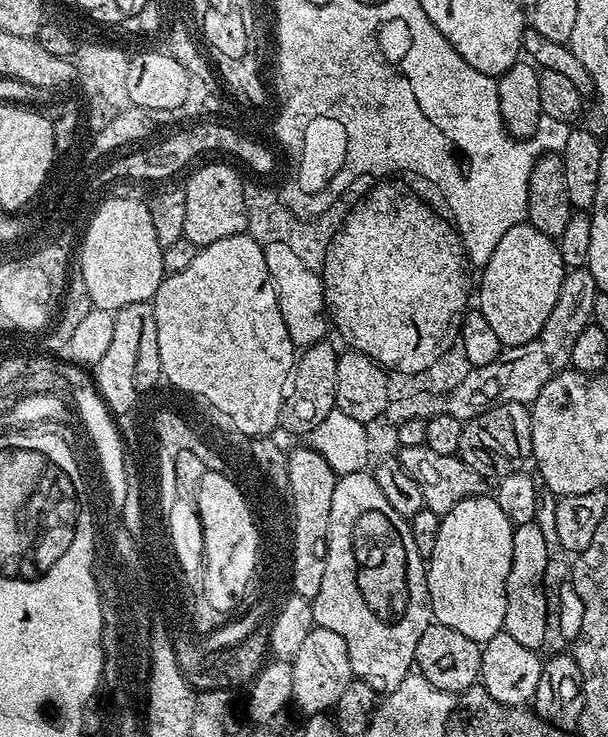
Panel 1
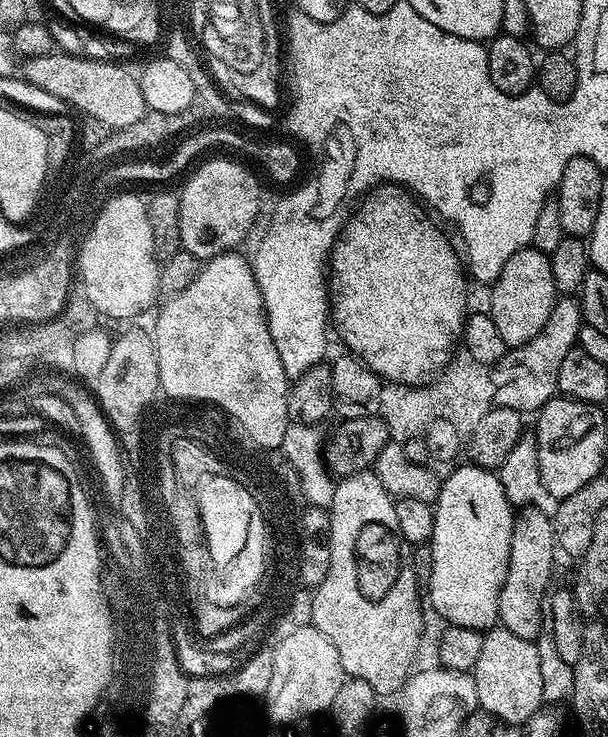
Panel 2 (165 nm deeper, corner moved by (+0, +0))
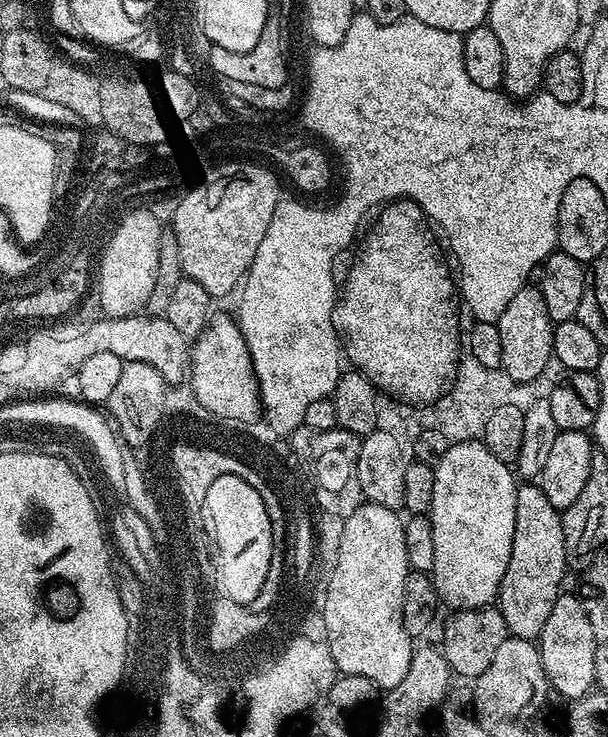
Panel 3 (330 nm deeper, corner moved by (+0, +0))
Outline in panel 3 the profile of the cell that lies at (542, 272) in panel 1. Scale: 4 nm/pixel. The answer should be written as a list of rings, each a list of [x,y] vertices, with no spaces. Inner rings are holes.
[[[526,286],[510,298],[506,310],[502,310],[502,318],[495,323],[498,334],[502,338],[502,362],[500,367],[510,378],[520,384],[528,384],[554,359],[552,354],[553,323],[550,314],[546,314],[546,302],[542,298],[539,287]]]

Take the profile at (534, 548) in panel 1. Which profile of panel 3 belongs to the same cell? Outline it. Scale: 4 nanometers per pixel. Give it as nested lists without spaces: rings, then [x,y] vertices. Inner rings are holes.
[[[524,482],[517,487],[514,502],[514,542],[510,562],[500,583],[498,607],[506,618],[509,633],[523,640],[535,641],[554,602],[562,595],[560,583],[568,568],[566,546],[562,538],[562,512],[546,499],[539,483]]]

